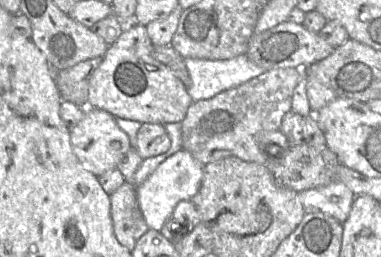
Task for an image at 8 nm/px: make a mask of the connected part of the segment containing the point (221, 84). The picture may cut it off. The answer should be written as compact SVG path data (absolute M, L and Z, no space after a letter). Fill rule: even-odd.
M245 54L228 60L184 58L184 63L191 80L188 93L193 103L213 98L266 72Z

